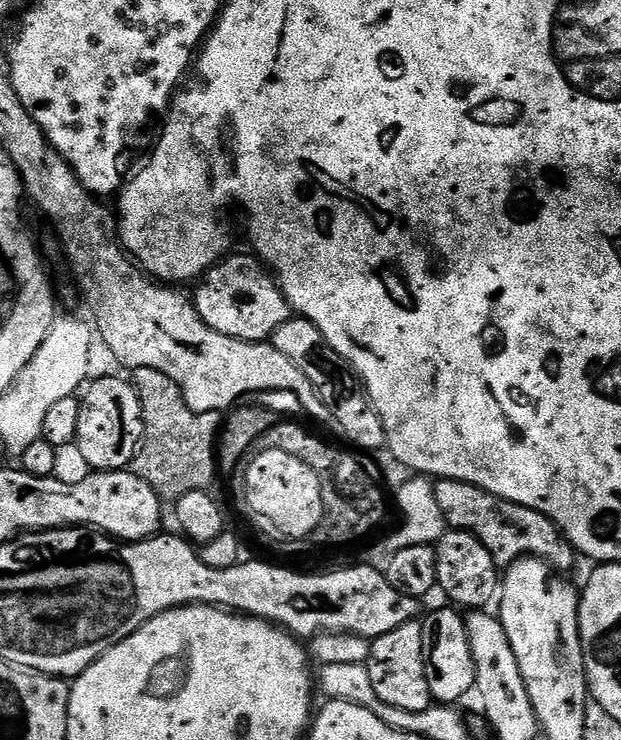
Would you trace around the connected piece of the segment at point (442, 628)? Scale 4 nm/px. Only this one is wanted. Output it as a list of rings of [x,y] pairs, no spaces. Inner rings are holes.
[[[447,607],[423,617],[422,658],[433,701],[440,706],[456,706],[467,692],[469,695],[476,687],[474,654],[470,654],[470,640],[466,638],[464,616],[455,607]]]

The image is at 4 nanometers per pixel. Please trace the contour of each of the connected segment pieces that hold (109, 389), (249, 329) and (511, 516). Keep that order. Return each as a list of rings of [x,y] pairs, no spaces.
[[[104,376],[101,380],[94,380],[87,385],[88,393],[86,388],[79,401],[80,417],[74,448],[80,451],[80,456],[89,464],[89,469],[118,472],[131,465],[132,459],[140,451],[140,442],[144,439],[144,419],[138,394],[127,379]]]
[[[229,255],[212,265],[195,285],[194,303],[197,314],[210,330],[218,330],[218,334],[226,334],[226,338],[238,338],[247,344],[263,344],[271,341],[274,330],[278,330],[282,322],[291,320],[294,313],[275,275],[255,255],[247,255]]]
[[[437,479],[434,487],[445,525],[449,529],[477,536],[494,558],[497,569],[503,570],[524,556],[534,556],[552,565],[557,573],[568,574],[564,572],[570,571],[578,561],[572,545],[560,535],[550,518],[461,480]]]

